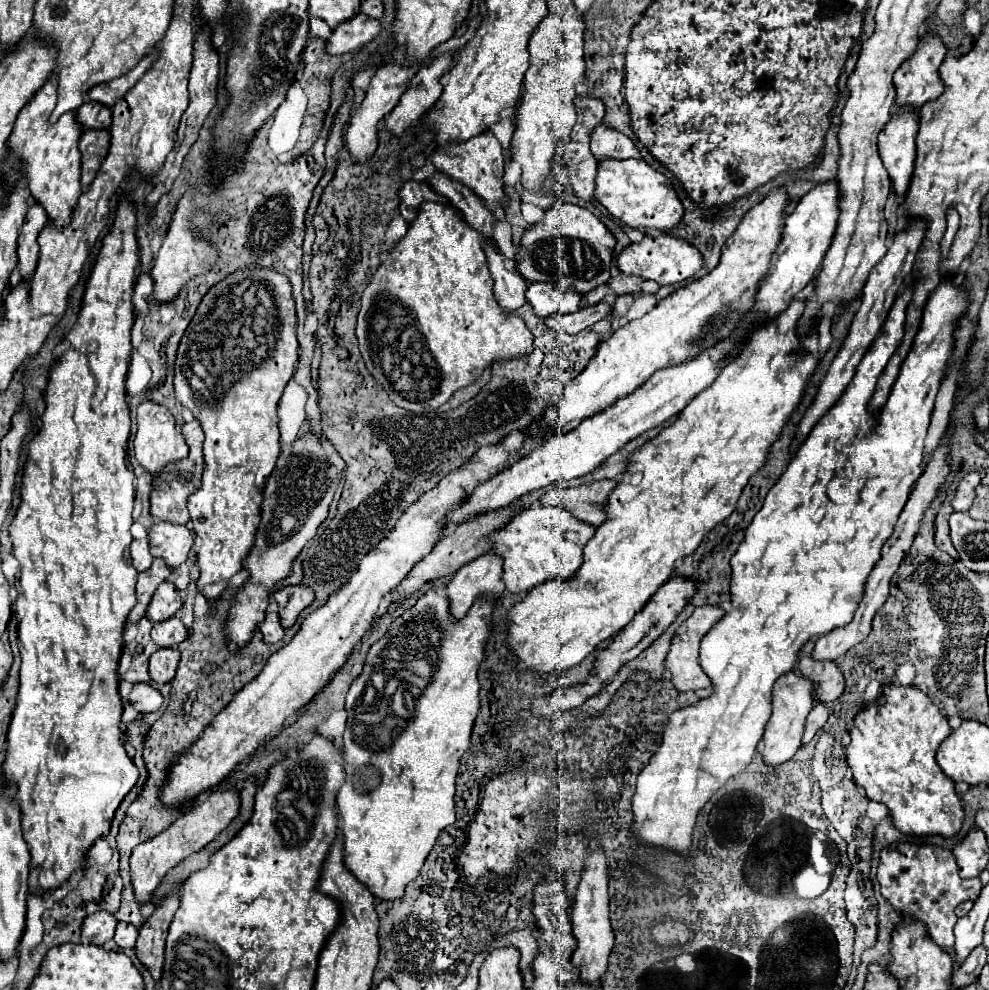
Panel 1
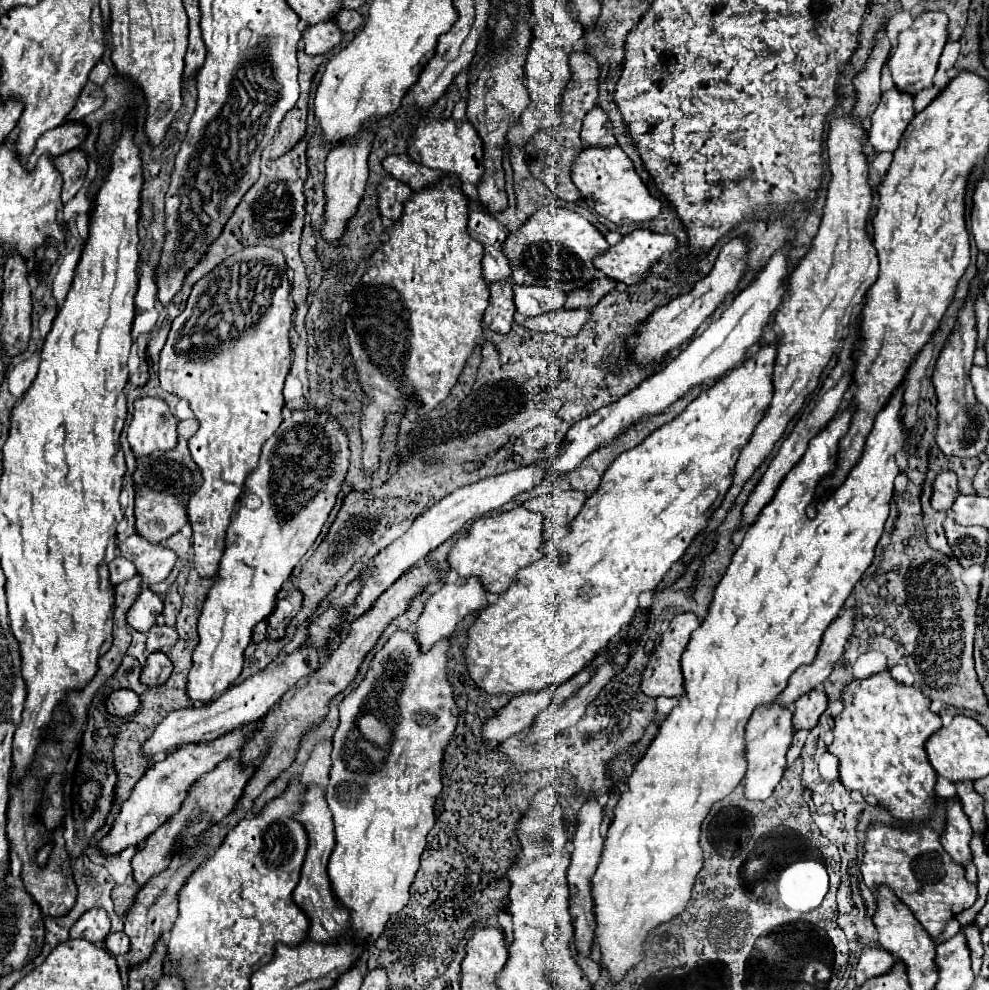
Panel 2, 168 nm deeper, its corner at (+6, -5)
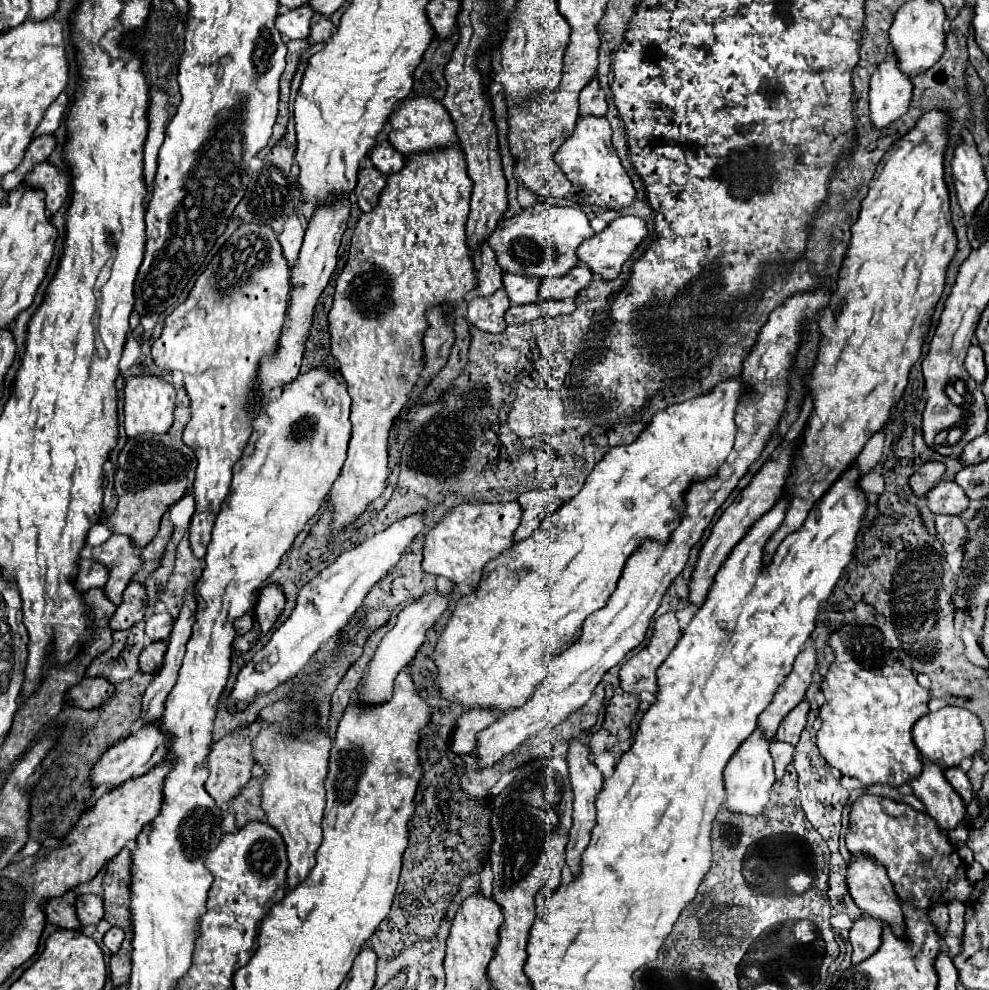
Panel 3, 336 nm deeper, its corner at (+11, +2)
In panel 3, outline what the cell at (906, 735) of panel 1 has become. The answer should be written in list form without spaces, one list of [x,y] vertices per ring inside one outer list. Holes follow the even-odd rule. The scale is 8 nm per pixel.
[[[841,625],[829,635],[827,645],[833,649],[835,659],[821,683],[821,691],[827,699],[819,709],[821,729],[815,733],[821,755],[831,767],[859,779],[865,787],[875,783],[889,783],[895,787],[905,785],[923,769],[919,751],[911,739],[911,727],[929,711],[929,691],[917,683],[917,677],[911,669],[907,669],[899,659],[891,657],[891,649],[885,645],[883,633],[875,625]]]

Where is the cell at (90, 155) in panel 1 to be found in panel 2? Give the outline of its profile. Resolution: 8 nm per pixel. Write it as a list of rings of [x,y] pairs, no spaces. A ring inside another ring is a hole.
[[[80,148],[68,150],[66,154],[60,154],[54,158],[54,164],[58,166],[60,174],[64,176],[64,186],[62,186],[62,202],[68,202],[76,196],[76,192],[84,184],[84,176],[88,172],[88,154]]]

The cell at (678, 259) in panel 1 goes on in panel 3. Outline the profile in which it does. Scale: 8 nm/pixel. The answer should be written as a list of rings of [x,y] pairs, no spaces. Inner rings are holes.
[[[617,217],[613,219],[601,233],[595,233],[591,239],[583,241],[577,247],[577,257],[579,261],[587,263],[591,273],[601,277],[601,279],[615,279],[621,271],[621,265],[633,255],[633,251],[637,249],[637,245],[647,237],[647,229],[645,229],[645,221],[639,217]]]

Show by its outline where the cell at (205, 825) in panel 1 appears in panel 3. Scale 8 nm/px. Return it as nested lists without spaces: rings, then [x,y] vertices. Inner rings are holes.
[[[257,719],[251,725],[235,729],[233,733],[229,733],[213,743],[211,753],[209,753],[209,777],[205,781],[205,791],[209,795],[213,795],[217,805],[223,805],[225,801],[233,799],[233,795],[237,795],[237,791],[251,779],[251,769],[255,765],[251,741],[257,735],[257,731],[261,731],[261,727],[263,727],[263,721]]]

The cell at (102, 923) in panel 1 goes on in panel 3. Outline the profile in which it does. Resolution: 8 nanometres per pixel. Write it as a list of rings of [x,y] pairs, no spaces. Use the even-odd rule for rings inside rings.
[[[77,895],[75,907],[83,927],[97,925],[103,919],[103,899],[97,895]]]

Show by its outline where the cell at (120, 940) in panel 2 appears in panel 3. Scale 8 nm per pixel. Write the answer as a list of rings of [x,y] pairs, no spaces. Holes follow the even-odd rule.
[[[111,927],[111,929],[105,933],[103,943],[105,943],[105,947],[107,947],[111,953],[117,953],[123,939],[125,939],[125,933],[123,933],[119,927]]]

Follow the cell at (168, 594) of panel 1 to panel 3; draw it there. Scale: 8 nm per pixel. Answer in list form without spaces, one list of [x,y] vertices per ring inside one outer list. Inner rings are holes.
[[[129,583],[123,591],[123,603],[117,607],[115,615],[109,621],[113,631],[131,629],[139,621],[143,621],[147,611],[147,593],[141,583]]]

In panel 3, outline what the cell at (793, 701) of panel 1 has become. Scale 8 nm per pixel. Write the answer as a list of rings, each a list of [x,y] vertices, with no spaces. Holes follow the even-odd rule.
[[[755,729],[755,733],[739,747],[737,755],[733,755],[733,761],[727,763],[725,773],[723,773],[723,781],[725,781],[725,793],[727,793],[727,801],[725,807],[731,813],[741,813],[741,815],[761,815],[763,807],[769,801],[769,791],[771,785],[775,783],[775,773],[773,773],[773,759],[769,755],[769,745],[773,741],[767,739],[765,735]]]

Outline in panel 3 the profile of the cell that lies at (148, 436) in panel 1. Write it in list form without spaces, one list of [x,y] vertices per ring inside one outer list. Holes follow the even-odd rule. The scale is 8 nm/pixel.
[[[135,375],[125,379],[123,389],[123,415],[125,415],[125,433],[127,437],[135,437],[141,433],[165,433],[173,423],[175,409],[175,387],[163,377],[155,375]]]

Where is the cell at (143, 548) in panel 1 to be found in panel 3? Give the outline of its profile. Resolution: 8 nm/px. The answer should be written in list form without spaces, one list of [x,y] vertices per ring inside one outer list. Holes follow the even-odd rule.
[[[79,559],[77,561],[77,575],[75,575],[75,589],[85,593],[93,587],[103,587],[107,579],[105,567],[101,563],[93,563],[93,559]]]

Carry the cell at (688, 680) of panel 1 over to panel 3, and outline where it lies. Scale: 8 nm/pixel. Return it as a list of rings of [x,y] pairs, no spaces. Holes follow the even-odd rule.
[[[665,613],[655,621],[653,637],[649,643],[633,655],[629,661],[621,665],[619,679],[621,689],[627,693],[641,693],[651,691],[657,693],[657,669],[667,659],[667,655],[673,651],[681,637],[679,621],[675,619],[675,613]]]

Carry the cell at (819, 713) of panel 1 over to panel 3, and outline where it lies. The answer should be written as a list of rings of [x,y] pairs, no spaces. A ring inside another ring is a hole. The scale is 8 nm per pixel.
[[[773,741],[773,743],[771,743],[769,753],[771,753],[773,761],[775,761],[775,777],[777,777],[777,779],[783,777],[785,767],[791,763],[793,751],[795,751],[793,745],[787,745],[787,743],[781,743],[781,741]]]

